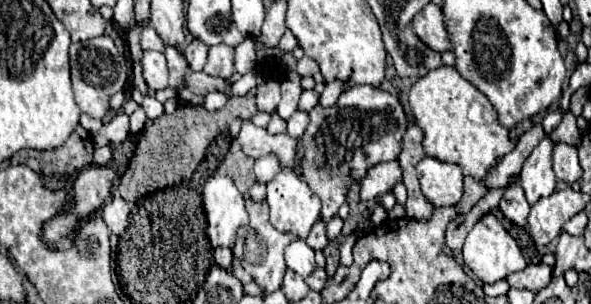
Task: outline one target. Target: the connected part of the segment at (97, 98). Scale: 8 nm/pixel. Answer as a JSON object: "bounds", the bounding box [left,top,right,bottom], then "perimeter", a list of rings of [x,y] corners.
{"bounds":[69,36,127,118],"perimeter":[[[99,36],[87,42],[77,42],[71,44],[69,48],[71,56],[71,82],[73,82],[73,92],[75,100],[81,108],[81,112],[93,116],[93,118],[103,118],[109,112],[109,98],[123,90],[127,82],[127,60],[125,56],[119,54],[115,48],[113,40],[109,36]]]}

